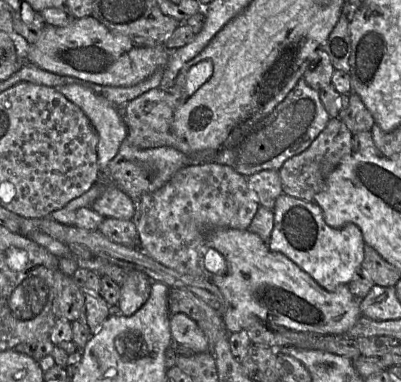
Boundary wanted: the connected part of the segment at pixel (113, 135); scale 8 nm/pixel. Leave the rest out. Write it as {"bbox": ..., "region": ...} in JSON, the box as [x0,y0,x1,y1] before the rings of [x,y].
{"bbox":[54,84,127,177],"region":[[[67,84],[54,87],[59,90],[69,101],[77,105],[90,120],[98,134],[98,167],[99,176],[102,177],[103,171],[109,162],[118,153],[121,143],[127,138],[127,126],[118,107],[106,98],[94,92],[90,87],[79,84]]]}

